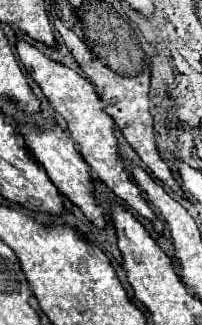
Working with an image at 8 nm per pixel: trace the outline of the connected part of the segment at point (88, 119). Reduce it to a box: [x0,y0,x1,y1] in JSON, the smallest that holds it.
[16,40,162,232]

